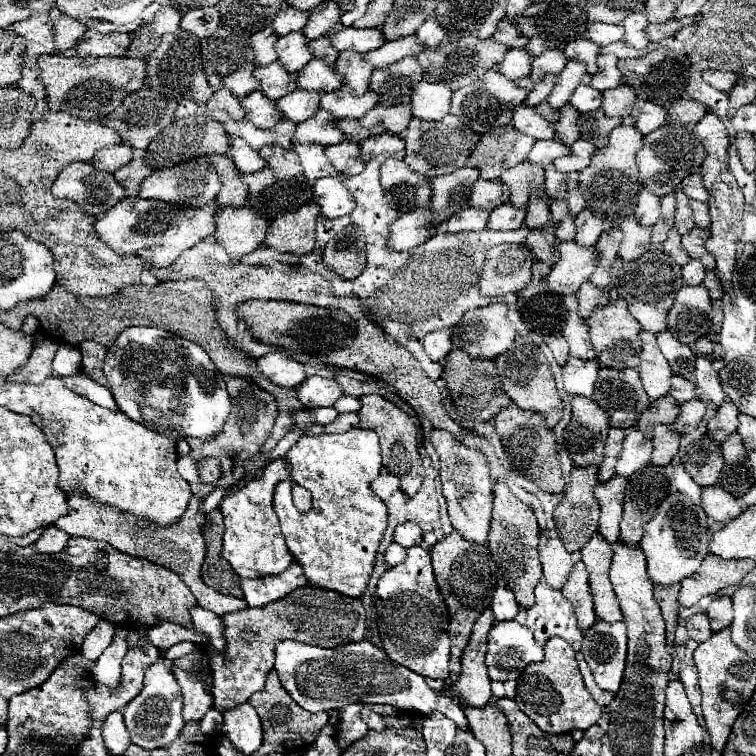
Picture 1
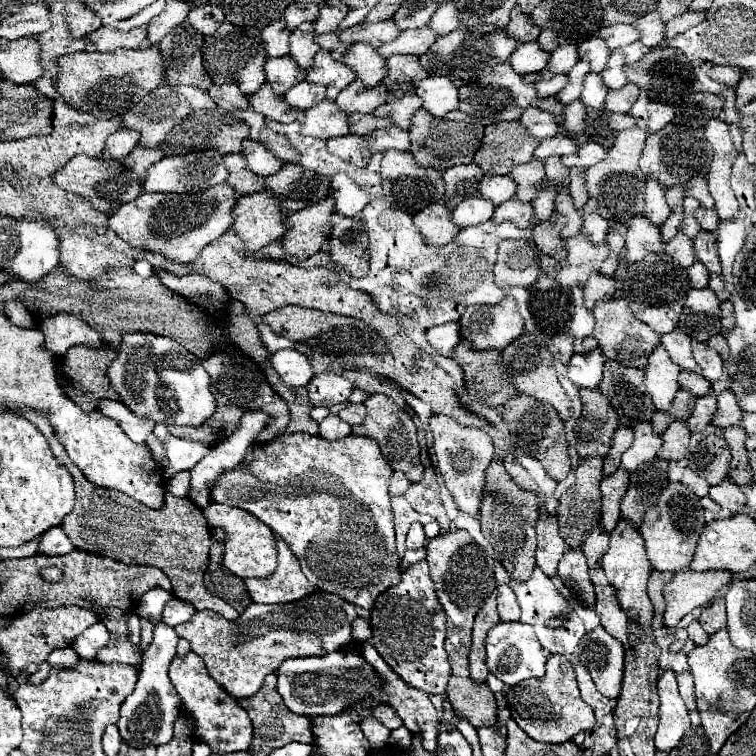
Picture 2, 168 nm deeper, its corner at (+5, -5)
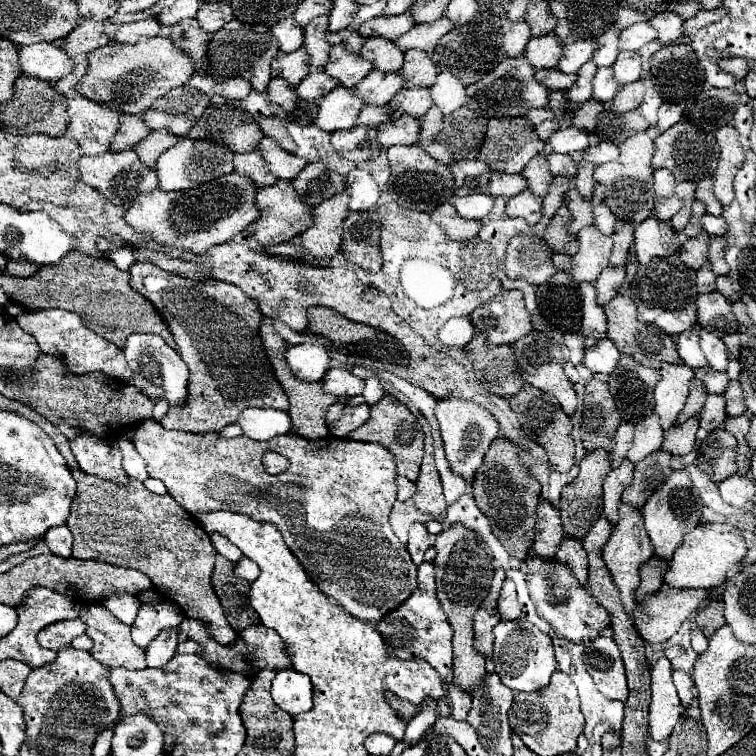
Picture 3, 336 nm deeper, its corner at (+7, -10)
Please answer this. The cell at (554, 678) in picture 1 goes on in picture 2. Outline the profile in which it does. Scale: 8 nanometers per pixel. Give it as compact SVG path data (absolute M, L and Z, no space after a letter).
M551 654L547 658L547 672L543 678L523 680L507 692L507 704L511 718L533 738L545 744L561 744L571 740L579 732L587 732L595 726L595 714L579 694L573 666L563 654Z

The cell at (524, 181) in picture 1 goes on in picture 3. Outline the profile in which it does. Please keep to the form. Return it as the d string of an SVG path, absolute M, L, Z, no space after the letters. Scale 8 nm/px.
M539 153L533 161L529 161L529 165L523 171L523 177L529 183L529 191L543 197L549 189L549 183L553 181L553 175L549 171L549 161L545 153Z

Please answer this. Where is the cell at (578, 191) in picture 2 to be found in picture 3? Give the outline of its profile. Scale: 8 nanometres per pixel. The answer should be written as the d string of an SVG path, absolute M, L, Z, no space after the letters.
M583 161L583 163L579 163L579 173L575 175L575 189L577 189L581 195L585 195L585 197L591 197L591 195L593 195L593 189L595 189L593 169L595 169L593 163Z

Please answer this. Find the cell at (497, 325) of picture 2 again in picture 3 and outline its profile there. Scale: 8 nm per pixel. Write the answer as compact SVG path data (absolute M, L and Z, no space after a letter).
M517 289L501 291L493 299L489 299L487 303L479 305L471 313L471 321L473 321L475 329L477 329L477 333L485 333L487 335L487 345L511 345L517 339L521 339L527 333L531 333L531 313L525 307L523 291L517 291Z

